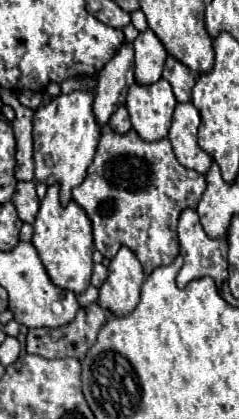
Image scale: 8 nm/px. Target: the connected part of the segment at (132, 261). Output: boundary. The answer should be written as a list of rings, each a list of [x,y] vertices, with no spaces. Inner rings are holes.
[[[122,247],[110,261],[108,279],[98,293],[98,305],[114,317],[126,317],[138,305],[142,283],[144,273],[138,259],[130,249]]]

